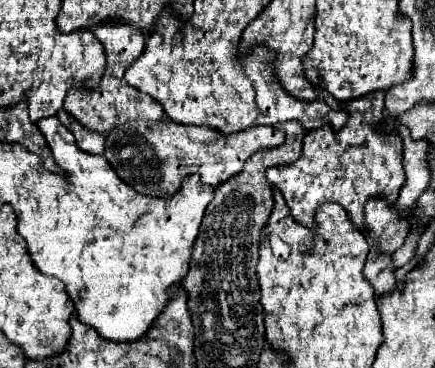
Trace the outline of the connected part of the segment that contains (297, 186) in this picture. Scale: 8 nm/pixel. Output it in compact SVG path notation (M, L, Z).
M315 86L315 92L331 108L347 110L349 122L345 124L343 134L335 134L329 124L307 132L303 138L301 156L293 164L267 170L267 180L281 190L287 206L291 208L291 216L299 224L313 226L313 216L319 204L339 202L349 212L351 222L363 230L363 204L375 196L395 202L405 182L405 172L401 166L401 138L395 132L381 130L385 102L383 90L365 94L363 98L355 98L351 102L335 102L335 98L331 98L327 90L319 90L319 86Z

